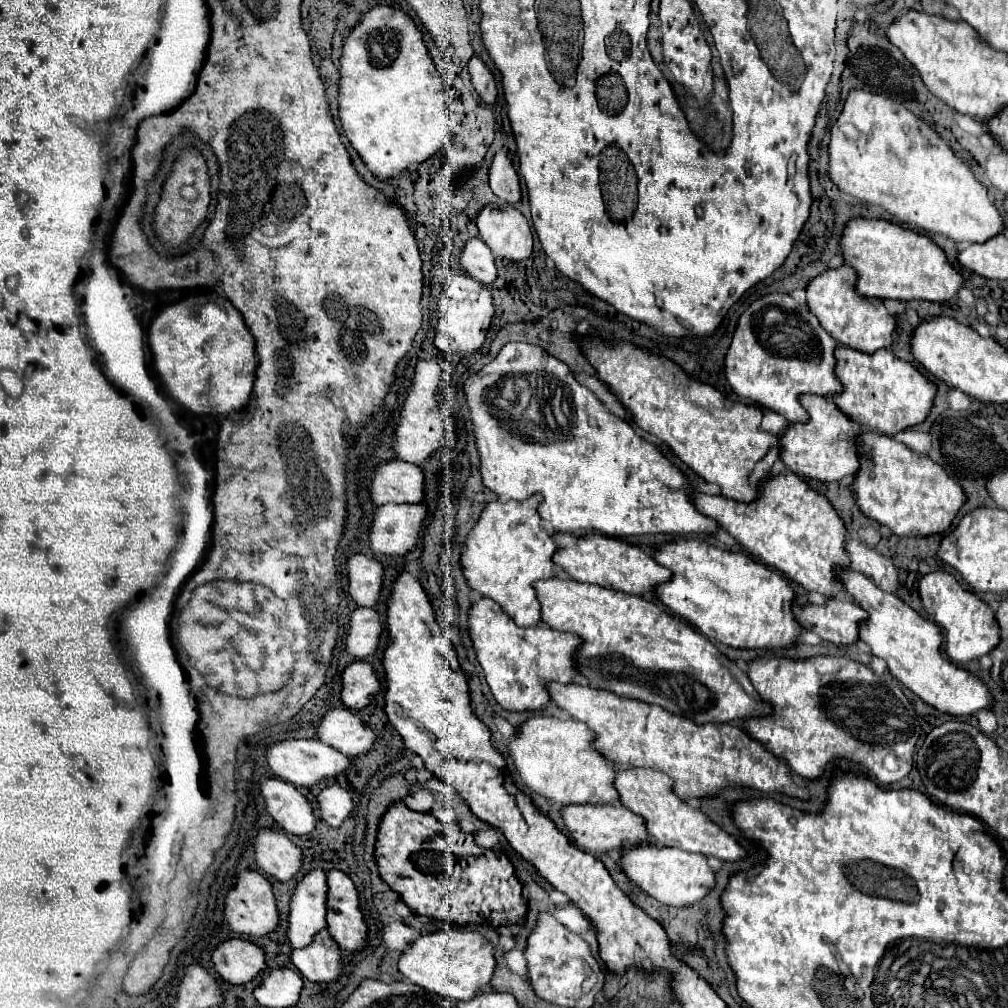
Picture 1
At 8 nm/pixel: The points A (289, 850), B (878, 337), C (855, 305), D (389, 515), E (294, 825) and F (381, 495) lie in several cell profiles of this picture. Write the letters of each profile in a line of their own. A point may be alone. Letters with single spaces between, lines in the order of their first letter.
A
B C
D
E
F

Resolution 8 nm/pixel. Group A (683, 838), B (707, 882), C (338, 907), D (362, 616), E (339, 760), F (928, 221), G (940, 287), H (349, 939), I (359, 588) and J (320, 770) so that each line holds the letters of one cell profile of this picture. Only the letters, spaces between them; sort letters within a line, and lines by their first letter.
A
B
C H
D
E J
F
G
I

